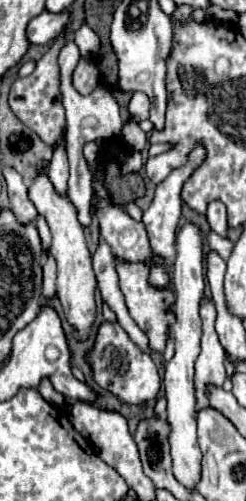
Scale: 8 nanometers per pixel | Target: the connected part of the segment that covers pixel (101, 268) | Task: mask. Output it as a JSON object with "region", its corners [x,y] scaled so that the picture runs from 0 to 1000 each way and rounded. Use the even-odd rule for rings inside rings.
{"region":[[[402,479],[394,499],[378,507],[378,539],[402,563],[402,579],[419,599],[443,607],[443,615],[476,627],[484,647],[508,655],[508,663],[533,671],[533,679],[598,707],[630,707],[630,699],[606,695],[606,679],[598,667],[549,647],[549,639],[533,639],[516,611],[500,603],[500,587],[484,583],[484,567],[476,567],[476,543],[467,543],[467,527],[459,527],[459,503],[451,491],[427,479]]]}

